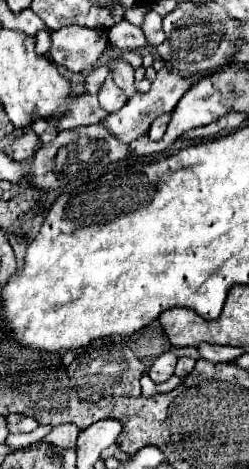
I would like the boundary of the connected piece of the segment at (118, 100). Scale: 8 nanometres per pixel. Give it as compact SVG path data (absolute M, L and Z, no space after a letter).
M109 71L109 75L107 75L107 79L105 79L105 83L103 83L103 87L101 87L101 91L99 91L97 97L99 97L101 107L103 107L107 113L113 113L113 111L121 109L121 107L127 103L127 95L115 85L111 71Z

